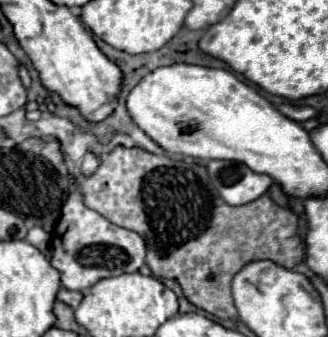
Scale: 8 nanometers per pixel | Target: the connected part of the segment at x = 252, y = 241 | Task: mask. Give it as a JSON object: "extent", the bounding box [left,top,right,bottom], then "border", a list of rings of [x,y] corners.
{"extent":[74,146,304,318],"border":[[[116,146],[108,158],[100,162],[92,176],[78,174],[74,178],[76,188],[84,196],[84,204],[90,210],[100,212],[112,224],[134,230],[146,242],[146,264],[156,278],[174,278],[182,286],[184,296],[196,308],[202,308],[218,318],[236,318],[236,308],[230,294],[230,282],[236,272],[256,260],[272,260],[282,268],[294,268],[304,258],[304,244],[298,236],[298,216],[274,204],[268,194],[260,196],[252,204],[240,208],[224,204],[202,164],[188,164],[174,160],[166,154],[152,154],[144,148]]]}

